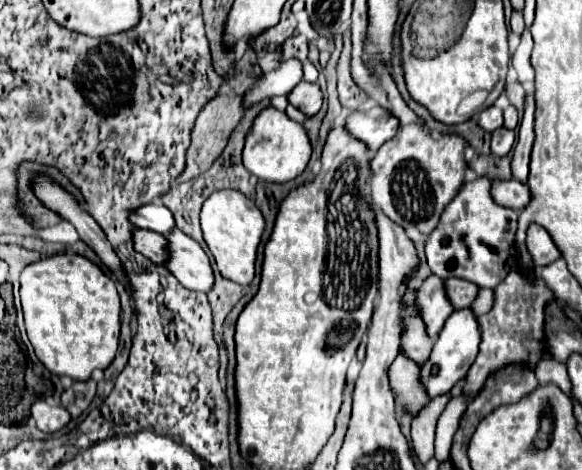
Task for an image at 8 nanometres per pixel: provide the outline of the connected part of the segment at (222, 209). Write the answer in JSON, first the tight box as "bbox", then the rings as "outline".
{"bbox":[201,191,265,285],"outline":[[[215,191],[215,195],[211,195],[203,203],[201,227],[205,243],[217,263],[219,273],[229,281],[235,281],[239,285],[249,285],[255,277],[257,245],[261,243],[261,235],[265,229],[263,215],[255,207],[255,203],[245,195],[241,195],[239,191]]]}

